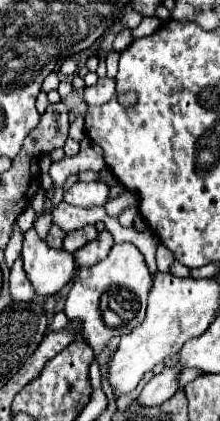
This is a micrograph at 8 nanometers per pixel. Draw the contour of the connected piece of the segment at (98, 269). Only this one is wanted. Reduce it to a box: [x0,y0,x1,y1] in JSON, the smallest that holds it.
[64,243,152,357]

